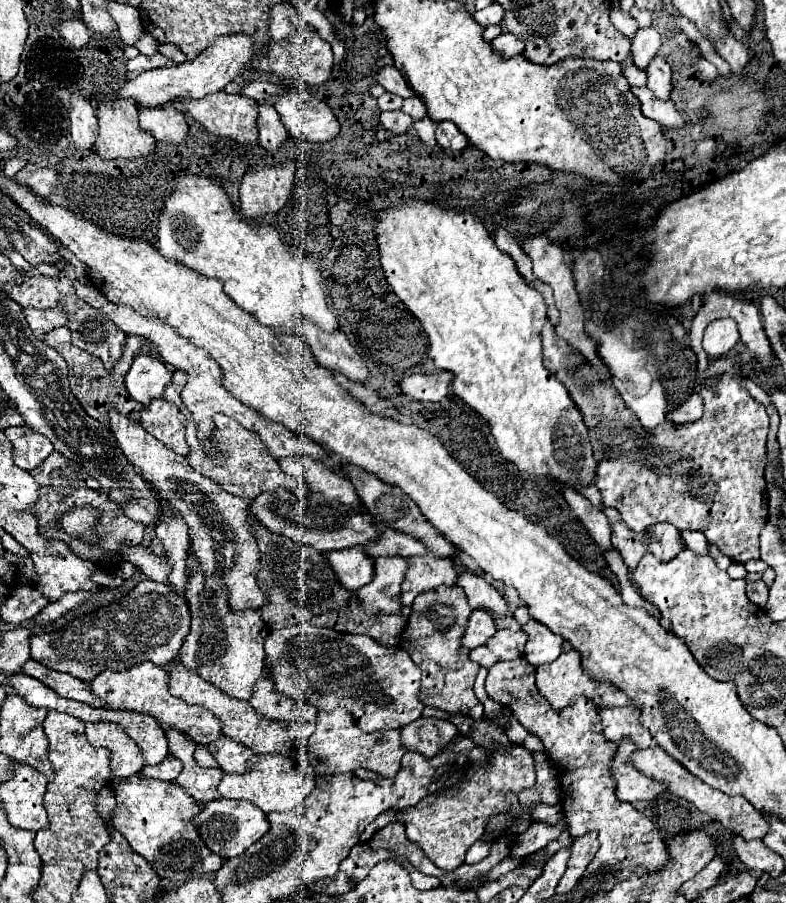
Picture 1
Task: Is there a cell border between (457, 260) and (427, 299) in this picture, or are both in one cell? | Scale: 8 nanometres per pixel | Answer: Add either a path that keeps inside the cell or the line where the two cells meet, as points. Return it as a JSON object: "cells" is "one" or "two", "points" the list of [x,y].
{"cells":"one","points":[[436,285]]}

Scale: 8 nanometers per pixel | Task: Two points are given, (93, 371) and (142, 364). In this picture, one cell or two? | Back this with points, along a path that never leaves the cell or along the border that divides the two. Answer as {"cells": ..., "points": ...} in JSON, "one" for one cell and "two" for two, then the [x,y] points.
{"cells":"two","points":[[141,353],[133,359],[133,364],[127,375],[125,375],[125,385],[129,395],[139,401],[140,404],[143,404],[144,408]]}

